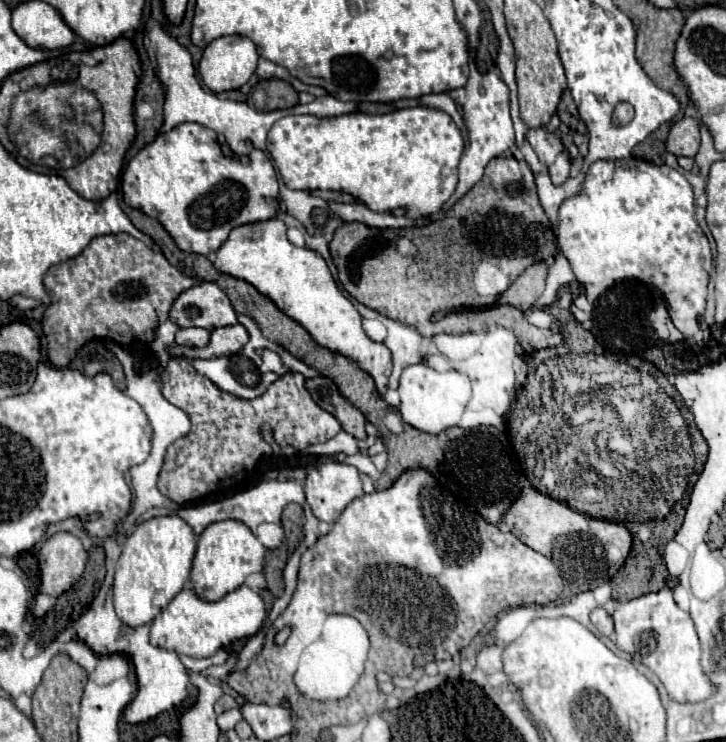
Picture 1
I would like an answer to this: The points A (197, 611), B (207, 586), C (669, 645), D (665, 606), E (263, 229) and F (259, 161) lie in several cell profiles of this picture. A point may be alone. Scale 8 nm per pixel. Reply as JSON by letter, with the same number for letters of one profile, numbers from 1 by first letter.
{"A":1,"B":2,"C":3,"D":3,"E":4,"F":5}

